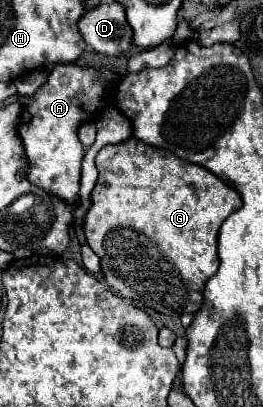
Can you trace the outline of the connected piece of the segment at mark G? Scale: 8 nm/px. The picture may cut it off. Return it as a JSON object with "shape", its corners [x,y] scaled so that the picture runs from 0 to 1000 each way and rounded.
{"shape":[[[487,339],[479,349],[456,349],[456,354],[411,354],[395,359],[380,373],[373,373],[373,388],[365,388],[365,413],[380,423],[373,432],[373,447],[350,467],[350,506],[319,536],[319,575],[327,575],[327,590],[335,590],[335,604],[380,629],[380,654],[388,654],[388,678],[395,678],[395,693],[418,703],[418,713],[464,732],[479,732],[502,752],[548,762],[578,791],[601,801],[601,806],[654,806],[654,811],[684,811],[684,776],[692,771],[745,771],[768,752],[768,713],[776,713],[776,698],[791,683],[806,683],[829,663],[829,624],[821,624],[821,585],[829,585],[829,560],[844,555],[844,545],[882,526],[897,521],[913,506],[920,506],[920,486],[913,477],[875,462],[859,447],[837,447],[837,437],[806,423],[791,423],[783,413],[768,408],[745,408],[745,403],[715,403],[700,393],[684,393],[669,378],[654,378],[646,369],[624,369],[624,364],[593,364],[593,359],[570,359],[570,354],[548,354],[540,344],[525,339]]]}

